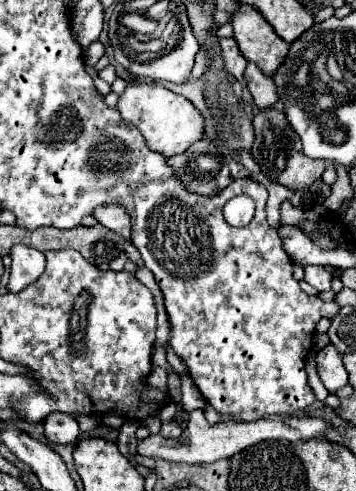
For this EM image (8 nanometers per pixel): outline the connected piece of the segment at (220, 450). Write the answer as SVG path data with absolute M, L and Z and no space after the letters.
M193 410L189 414L187 422L187 432L181 434L179 440L165 440L159 434L151 434L145 440L139 440L137 452L141 456L153 456L153 458L163 458L171 462L187 462L187 464L205 464L205 462L215 462L221 458L231 458L233 454L263 442L263 440L289 440L289 442L299 442L299 440L311 440L311 438L323 438L325 430L331 428L325 420L321 418L261 418L255 422L237 422L229 420L216 425L209 425L203 416L203 410Z

